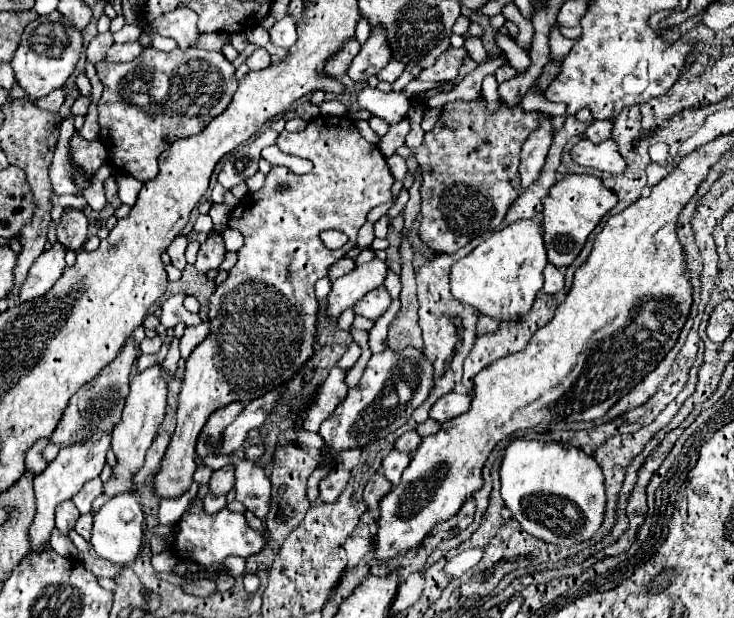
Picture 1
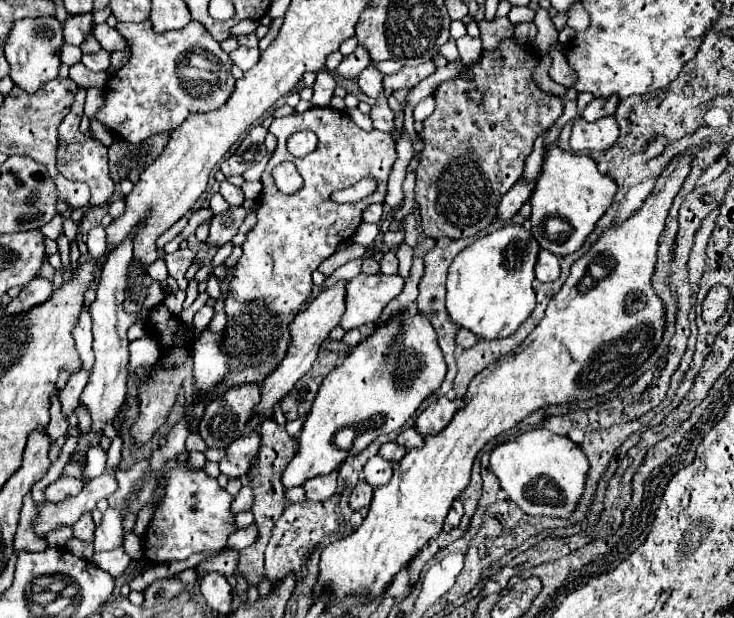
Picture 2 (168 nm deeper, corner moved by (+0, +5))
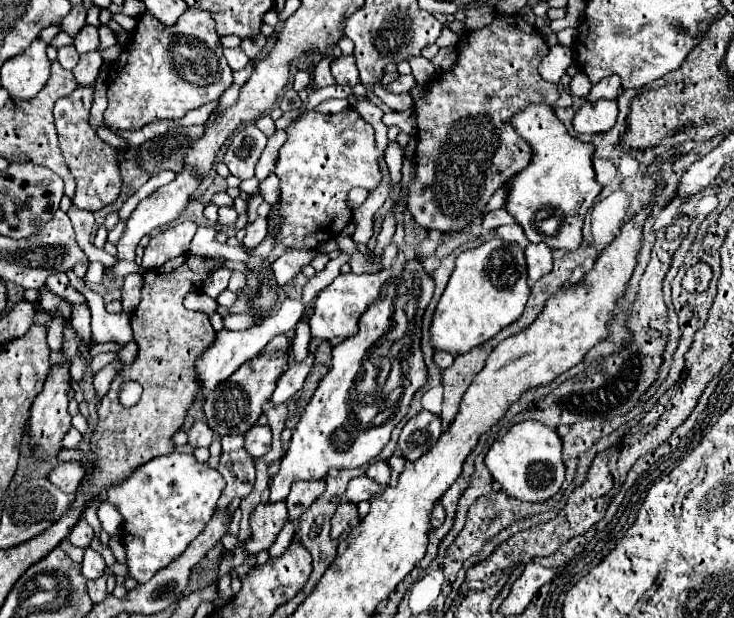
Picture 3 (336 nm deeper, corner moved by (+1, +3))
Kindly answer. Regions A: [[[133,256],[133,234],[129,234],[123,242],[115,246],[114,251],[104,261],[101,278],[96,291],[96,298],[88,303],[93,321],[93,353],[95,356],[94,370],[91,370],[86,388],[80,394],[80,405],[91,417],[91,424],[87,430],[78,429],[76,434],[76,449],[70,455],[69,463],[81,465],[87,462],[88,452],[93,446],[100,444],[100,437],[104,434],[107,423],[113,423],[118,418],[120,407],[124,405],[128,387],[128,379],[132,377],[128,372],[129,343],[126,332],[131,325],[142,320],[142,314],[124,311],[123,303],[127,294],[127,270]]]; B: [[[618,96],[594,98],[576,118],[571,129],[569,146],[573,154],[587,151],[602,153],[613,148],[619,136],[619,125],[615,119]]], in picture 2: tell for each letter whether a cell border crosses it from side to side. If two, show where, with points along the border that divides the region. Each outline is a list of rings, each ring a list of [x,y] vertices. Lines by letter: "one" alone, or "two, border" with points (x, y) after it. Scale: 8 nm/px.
A: one
B: two, border (614, 116), (603, 116), (592, 121), (580, 117)

